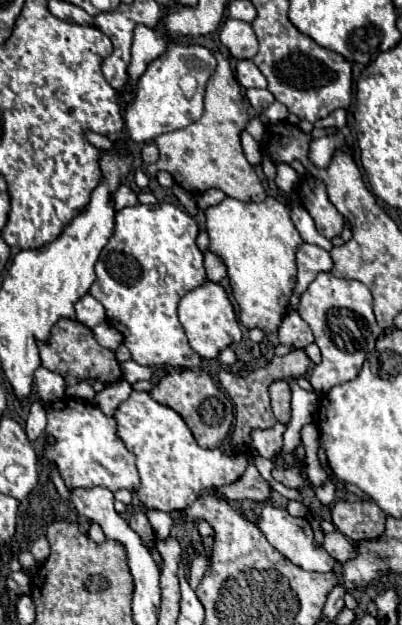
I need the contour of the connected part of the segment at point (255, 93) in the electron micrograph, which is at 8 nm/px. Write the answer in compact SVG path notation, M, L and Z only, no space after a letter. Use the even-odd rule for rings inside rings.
M248 89L246 97L256 113L262 113L270 103L274 103L274 97L268 89Z

